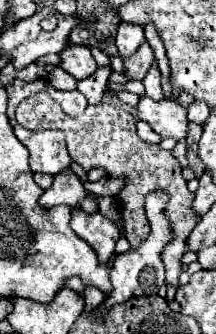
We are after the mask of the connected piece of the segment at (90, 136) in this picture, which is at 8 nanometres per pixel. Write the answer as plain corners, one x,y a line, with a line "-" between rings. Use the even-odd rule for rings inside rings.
39,92
35,96
29,96
27,100
23,100
17,108
17,122
29,130
47,130
47,128
55,128
55,130
61,130
65,133
65,140
67,142
67,148
69,148
69,156
71,158
79,158
81,166
88,172
89,168
103,168
111,178
123,178
125,180
125,186
119,190
119,194
115,196
115,202
121,210
121,218
125,222
125,238
129,240
131,248
137,248
151,232
149,228
149,220
147,220
147,214
145,214
145,196
149,192
155,192
155,190
163,190
165,194
169,194
169,202
167,202
167,208
165,208
165,218
171,222
171,232
173,232
173,240
163,248
163,264
165,264
165,272
167,272
167,282
179,286
179,274
181,274
181,256
187,252
185,248
185,240
191,232
191,228
195,228
195,224
199,222
199,218
195,218
195,214
191,212
191,200
193,200
193,192
187,190
187,182
183,180
181,176
181,166
179,162
173,158
171,152
167,150
161,150
157,144
149,144
149,142
143,142
139,140
137,136
137,130
135,130
135,118
131,112
125,112
123,108
117,106
111,106
111,104
97,104
97,106
87,106
87,110
79,116
73,118
67,116
61,106
51,98
47,96
47,92

